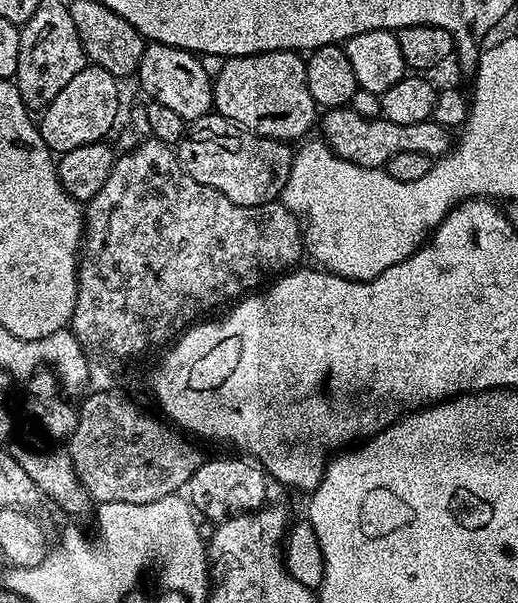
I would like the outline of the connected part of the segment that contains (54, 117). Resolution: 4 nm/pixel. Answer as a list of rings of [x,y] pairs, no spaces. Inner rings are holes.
[[[88,66],[62,88],[61,94],[53,98],[37,120],[41,138],[45,138],[52,153],[62,154],[77,150],[77,146],[89,146],[108,139],[107,135],[119,116],[119,84],[109,70]]]

